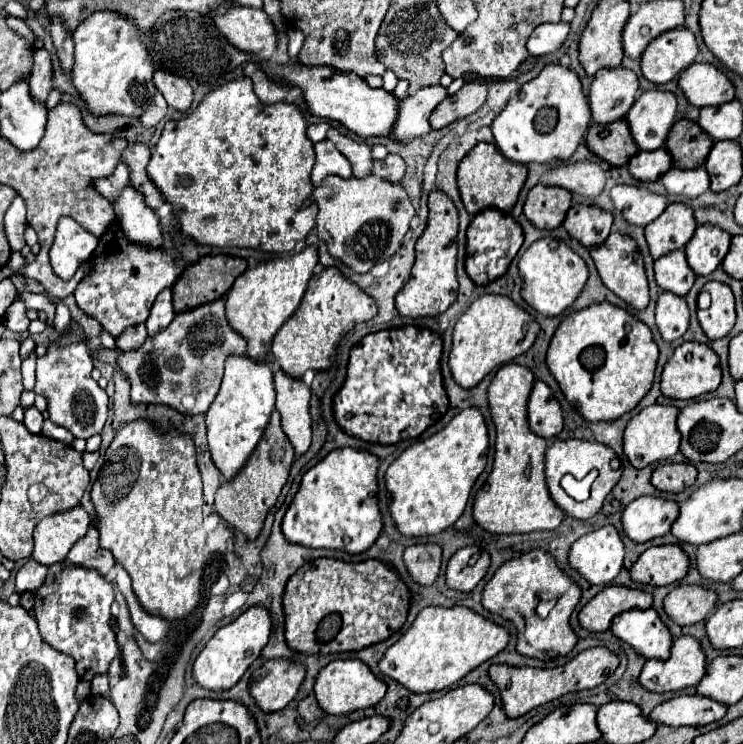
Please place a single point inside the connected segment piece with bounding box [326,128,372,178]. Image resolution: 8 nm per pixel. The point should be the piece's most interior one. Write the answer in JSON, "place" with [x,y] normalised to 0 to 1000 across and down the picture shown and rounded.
{"place":[483,208]}

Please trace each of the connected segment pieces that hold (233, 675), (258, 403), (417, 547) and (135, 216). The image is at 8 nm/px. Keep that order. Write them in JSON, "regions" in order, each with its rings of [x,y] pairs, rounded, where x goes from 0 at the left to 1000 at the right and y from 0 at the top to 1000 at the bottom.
{"regions":[[[[339,815],[331,823],[326,823],[315,836],[299,841],[275,868],[269,882],[261,890],[261,911],[269,922],[280,927],[307,927],[312,925],[326,906],[334,901],[334,895],[350,882],[353,871],[361,866],[366,849],[366,828],[358,823],[358,817]]],[[[310,478],[304,484],[299,522],[277,554],[283,613],[304,645],[312,645],[323,634],[350,594],[369,554],[369,532],[366,495],[361,487],[345,487],[334,478]]],[[[555,731],[544,742],[544,755],[549,761],[552,774],[568,785],[579,788],[595,758],[595,734],[592,731]]],[[[170,250],[162,266],[153,272],[159,301],[167,306],[167,315],[175,325],[186,325],[194,333],[218,333],[221,320],[215,312],[213,293],[202,282],[188,258],[180,258],[178,250]]]]}

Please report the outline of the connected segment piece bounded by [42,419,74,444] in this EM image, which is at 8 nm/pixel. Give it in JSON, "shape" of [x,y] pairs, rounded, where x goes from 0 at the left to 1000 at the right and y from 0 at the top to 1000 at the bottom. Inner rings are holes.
{"shape":[[[66,563],[59,565],[57,583],[59,586],[86,594],[89,597],[96,597],[100,591],[100,586],[97,586],[97,583],[92,581],[92,578],[73,570]]]}

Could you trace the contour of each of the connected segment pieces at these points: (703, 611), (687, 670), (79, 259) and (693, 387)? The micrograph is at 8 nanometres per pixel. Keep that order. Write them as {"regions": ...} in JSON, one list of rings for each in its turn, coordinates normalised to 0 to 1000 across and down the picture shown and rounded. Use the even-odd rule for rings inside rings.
{"regions":[[[[913,785],[894,806],[896,825],[915,841],[929,841],[950,833],[964,817],[966,798],[937,785]]],[[[915,855],[899,887],[872,887],[861,906],[861,919],[875,930],[902,930],[937,922],[950,906],[950,879],[934,855]]],[[[83,290],[75,309],[75,323],[67,336],[67,352],[73,366],[83,376],[94,376],[108,355],[121,349],[132,331],[132,320],[116,306],[110,306],[102,296]]],[[[921,460],[907,470],[902,484],[896,487],[894,500],[891,500],[888,522],[891,522],[891,530],[899,532],[899,535],[931,538],[937,532],[961,527],[969,519],[969,511],[972,511],[972,497],[966,492],[966,476],[950,462]],[[926,476],[929,476],[929,484],[926,484]]]]}

